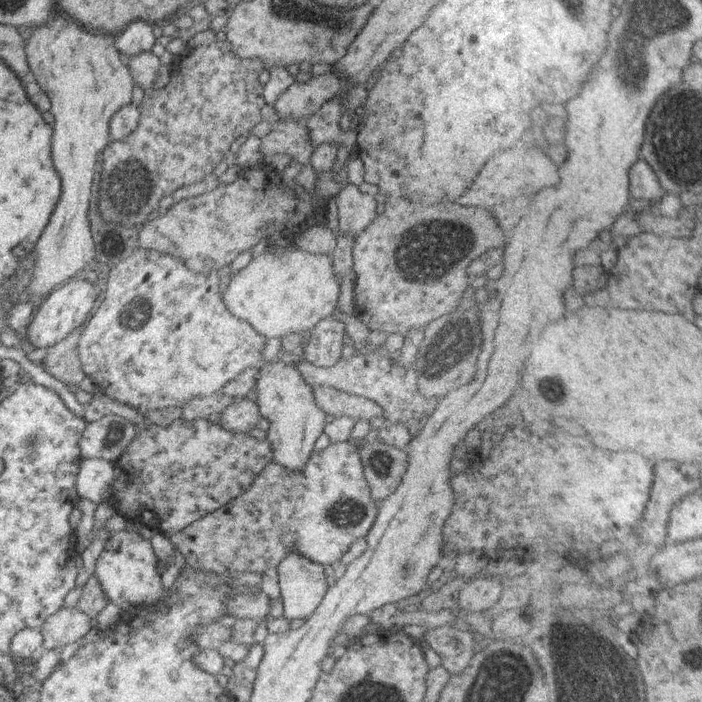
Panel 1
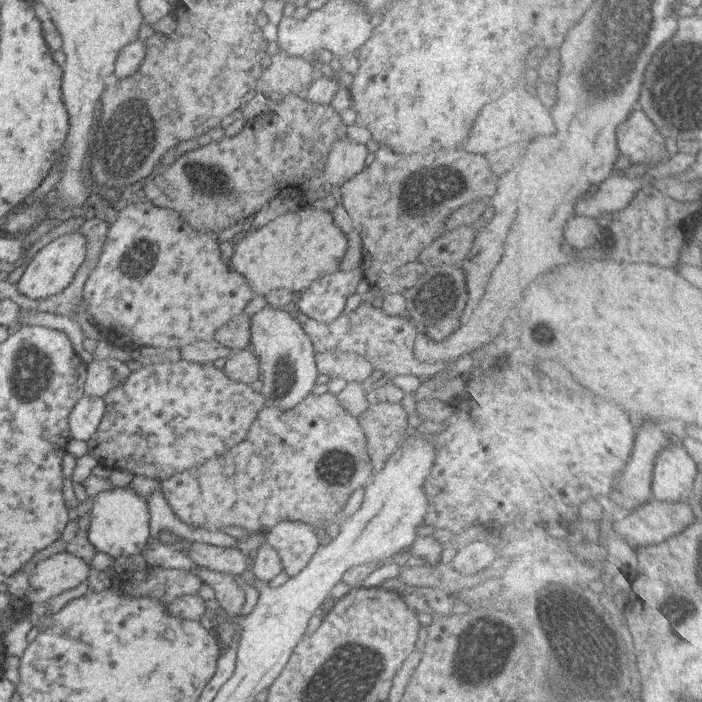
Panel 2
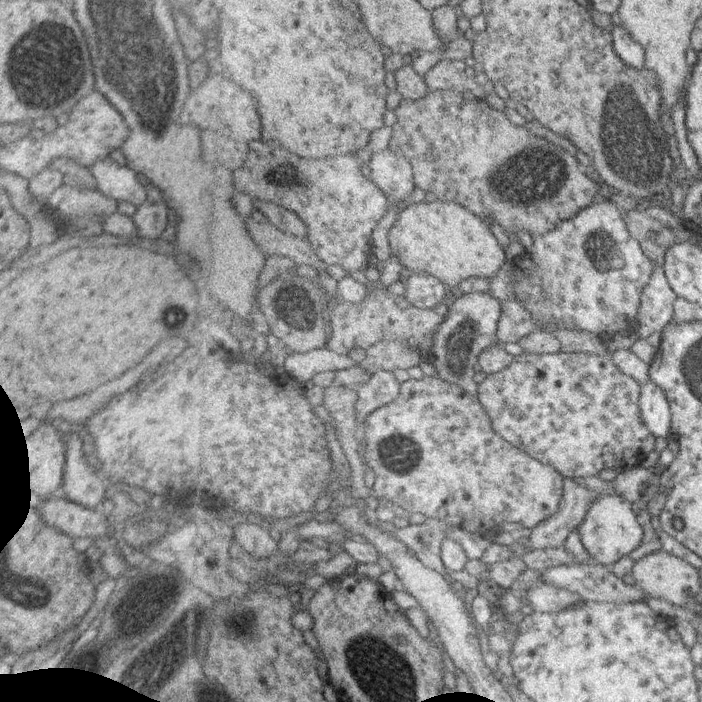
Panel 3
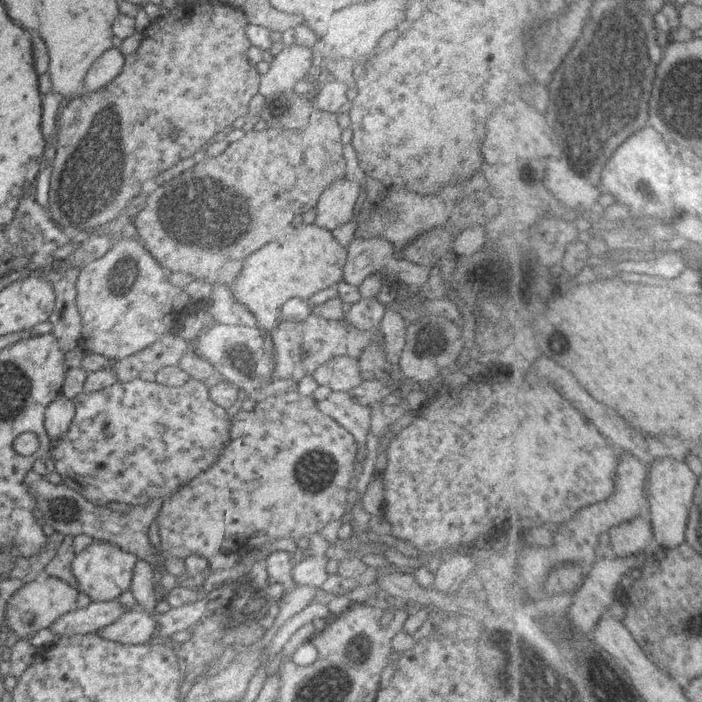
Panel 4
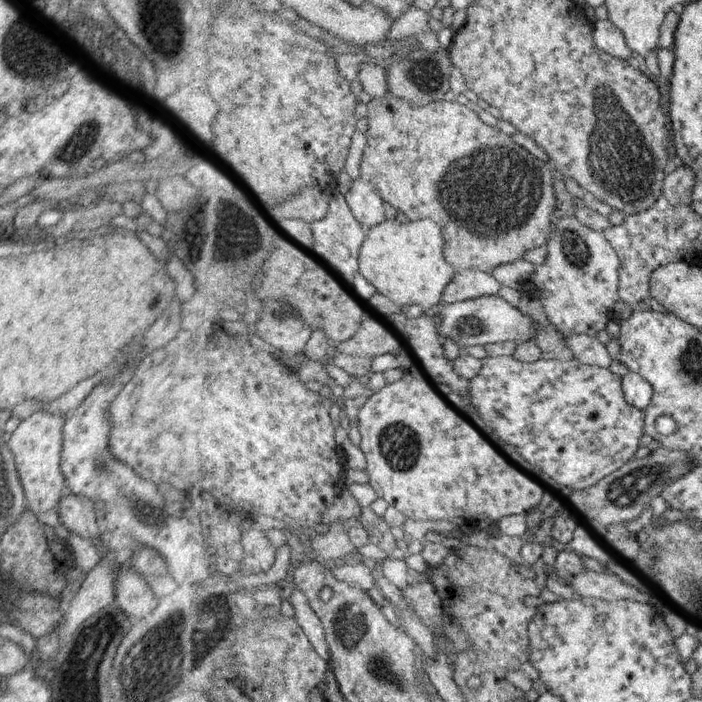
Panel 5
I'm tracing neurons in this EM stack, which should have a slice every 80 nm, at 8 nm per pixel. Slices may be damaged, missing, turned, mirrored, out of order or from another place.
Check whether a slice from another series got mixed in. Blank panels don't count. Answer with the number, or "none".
none

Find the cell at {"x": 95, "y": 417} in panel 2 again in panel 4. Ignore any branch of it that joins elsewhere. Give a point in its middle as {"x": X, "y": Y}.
{"x": 58, "y": 414}

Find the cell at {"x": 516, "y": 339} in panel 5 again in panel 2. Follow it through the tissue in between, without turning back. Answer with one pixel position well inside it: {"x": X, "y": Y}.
{"x": 286, "y": 357}

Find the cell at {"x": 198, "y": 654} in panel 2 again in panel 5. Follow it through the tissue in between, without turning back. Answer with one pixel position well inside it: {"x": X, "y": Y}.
{"x": 613, "y": 662}

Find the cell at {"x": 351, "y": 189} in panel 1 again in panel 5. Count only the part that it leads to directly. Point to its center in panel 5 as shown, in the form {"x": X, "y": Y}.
{"x": 367, "y": 208}

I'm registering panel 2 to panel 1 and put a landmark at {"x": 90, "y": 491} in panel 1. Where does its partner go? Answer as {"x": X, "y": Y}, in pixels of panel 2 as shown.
{"x": 85, "y": 436}

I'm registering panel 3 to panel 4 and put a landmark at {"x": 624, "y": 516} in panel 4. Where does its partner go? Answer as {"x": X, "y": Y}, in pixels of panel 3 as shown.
{"x": 88, "y": 481}

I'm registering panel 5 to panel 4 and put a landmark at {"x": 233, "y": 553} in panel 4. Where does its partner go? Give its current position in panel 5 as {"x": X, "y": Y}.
{"x": 476, "y": 529}

